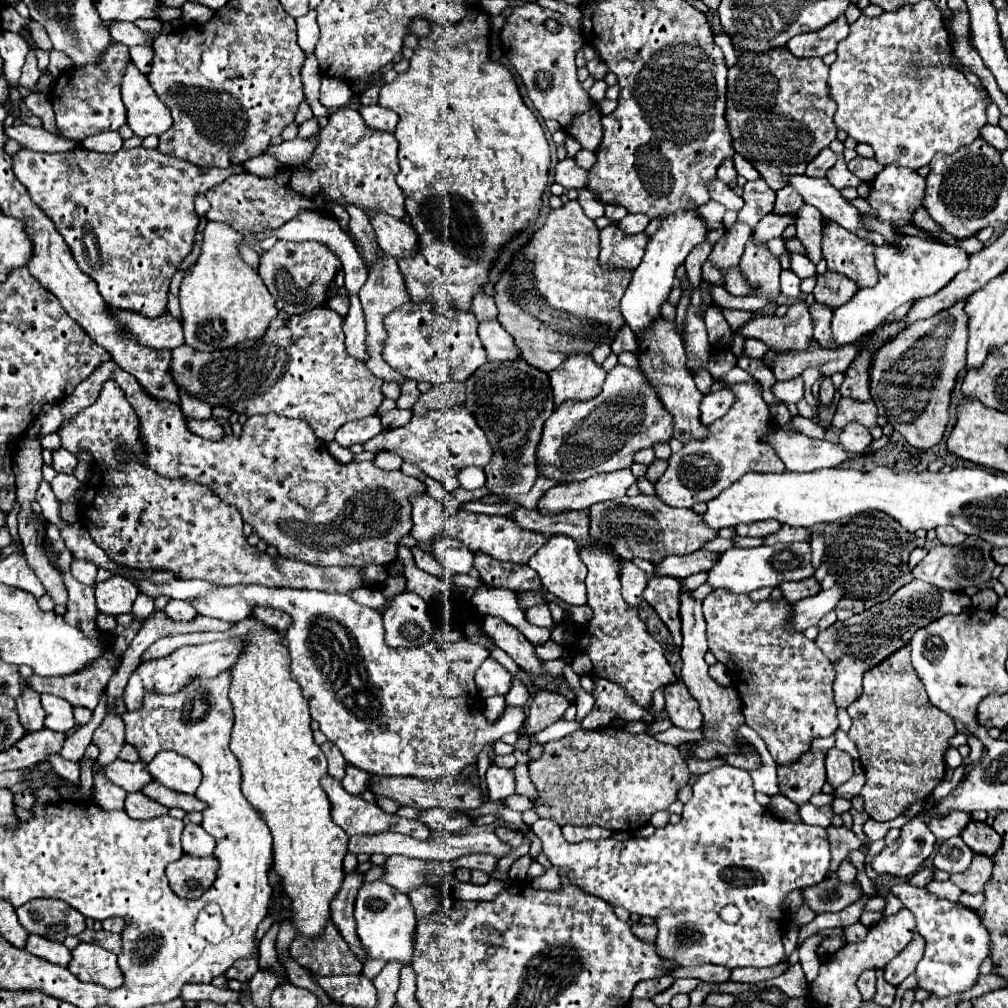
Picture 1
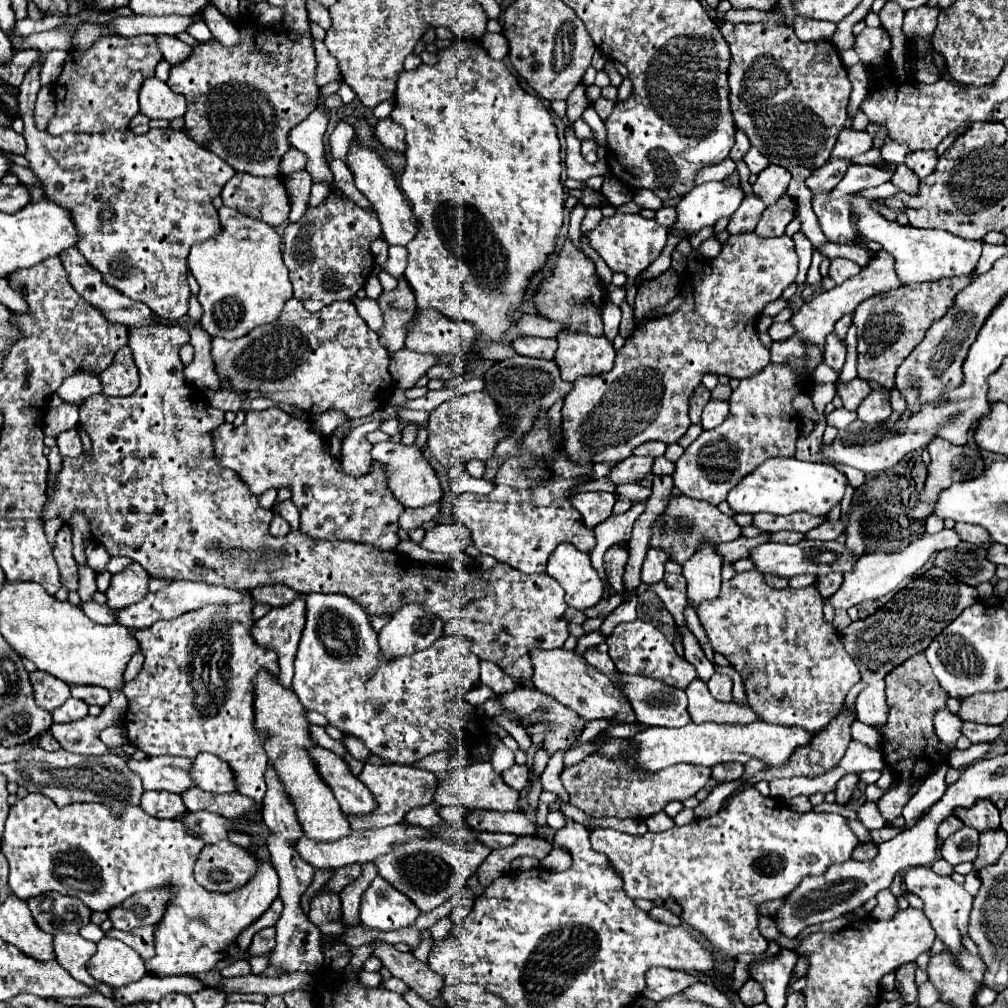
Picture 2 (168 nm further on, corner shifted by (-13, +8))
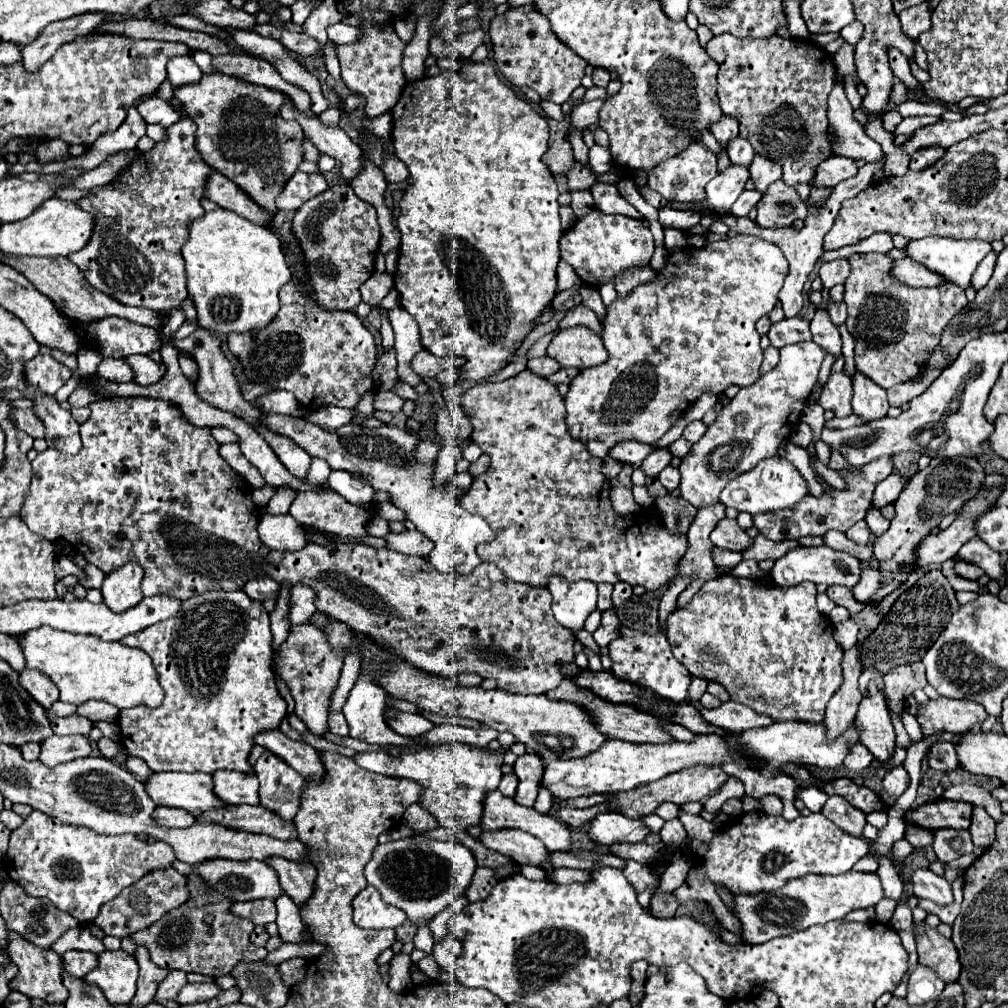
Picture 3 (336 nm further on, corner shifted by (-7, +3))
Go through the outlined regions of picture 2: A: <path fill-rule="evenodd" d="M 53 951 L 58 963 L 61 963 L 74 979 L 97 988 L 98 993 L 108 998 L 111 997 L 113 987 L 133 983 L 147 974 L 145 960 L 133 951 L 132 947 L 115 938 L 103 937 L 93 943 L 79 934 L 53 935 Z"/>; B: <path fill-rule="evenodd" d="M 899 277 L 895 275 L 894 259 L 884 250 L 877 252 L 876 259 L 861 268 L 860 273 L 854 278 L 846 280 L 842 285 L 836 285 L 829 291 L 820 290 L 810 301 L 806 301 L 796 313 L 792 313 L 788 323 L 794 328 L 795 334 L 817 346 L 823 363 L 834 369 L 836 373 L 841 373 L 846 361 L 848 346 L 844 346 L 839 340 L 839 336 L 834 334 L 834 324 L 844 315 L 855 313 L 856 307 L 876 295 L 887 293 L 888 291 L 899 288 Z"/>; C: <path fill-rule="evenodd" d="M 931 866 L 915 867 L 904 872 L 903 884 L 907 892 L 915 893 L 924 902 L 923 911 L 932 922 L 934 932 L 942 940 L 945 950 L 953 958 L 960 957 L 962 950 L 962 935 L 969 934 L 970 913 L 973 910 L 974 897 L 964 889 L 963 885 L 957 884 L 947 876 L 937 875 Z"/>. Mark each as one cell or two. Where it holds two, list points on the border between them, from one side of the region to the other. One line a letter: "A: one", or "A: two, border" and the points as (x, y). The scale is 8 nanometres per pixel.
A: two, border (97, 943), (93, 954), (85, 963), (87, 972), (96, 980), (109, 984), (112, 987)
B: two, border (833, 332), (825, 339), (822, 357)
C: one

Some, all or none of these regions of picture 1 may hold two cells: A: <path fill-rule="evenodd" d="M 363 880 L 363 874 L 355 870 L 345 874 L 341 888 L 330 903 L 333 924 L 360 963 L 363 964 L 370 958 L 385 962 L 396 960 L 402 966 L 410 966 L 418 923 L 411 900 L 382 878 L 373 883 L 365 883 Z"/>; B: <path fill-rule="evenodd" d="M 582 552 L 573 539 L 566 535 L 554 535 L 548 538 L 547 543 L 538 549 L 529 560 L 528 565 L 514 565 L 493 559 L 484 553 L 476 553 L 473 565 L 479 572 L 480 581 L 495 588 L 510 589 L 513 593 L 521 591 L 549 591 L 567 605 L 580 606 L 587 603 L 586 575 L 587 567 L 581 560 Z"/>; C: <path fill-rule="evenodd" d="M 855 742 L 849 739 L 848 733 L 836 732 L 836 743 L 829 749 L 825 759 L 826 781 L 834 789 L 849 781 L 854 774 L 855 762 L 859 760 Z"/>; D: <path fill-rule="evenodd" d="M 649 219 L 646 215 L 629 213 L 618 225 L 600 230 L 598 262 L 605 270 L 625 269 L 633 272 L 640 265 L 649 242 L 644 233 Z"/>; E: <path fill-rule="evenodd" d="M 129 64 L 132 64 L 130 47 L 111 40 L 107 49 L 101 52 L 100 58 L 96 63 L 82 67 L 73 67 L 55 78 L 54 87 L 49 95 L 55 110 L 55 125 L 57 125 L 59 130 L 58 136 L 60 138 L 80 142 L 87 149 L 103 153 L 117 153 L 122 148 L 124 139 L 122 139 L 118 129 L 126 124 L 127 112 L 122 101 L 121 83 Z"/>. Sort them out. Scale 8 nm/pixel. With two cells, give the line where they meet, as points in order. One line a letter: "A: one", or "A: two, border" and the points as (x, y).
A: two, border (364, 882), (356, 892), (353, 918), (357, 939), (367, 957)
B: two, border (527, 566), (535, 572), (543, 589)
C: two, border (833, 746), (846, 752), (854, 763)
D: two, border (617, 226), (627, 233), (643, 232)
E: two, border (117, 131), (98, 132), (87, 136), (80, 142)

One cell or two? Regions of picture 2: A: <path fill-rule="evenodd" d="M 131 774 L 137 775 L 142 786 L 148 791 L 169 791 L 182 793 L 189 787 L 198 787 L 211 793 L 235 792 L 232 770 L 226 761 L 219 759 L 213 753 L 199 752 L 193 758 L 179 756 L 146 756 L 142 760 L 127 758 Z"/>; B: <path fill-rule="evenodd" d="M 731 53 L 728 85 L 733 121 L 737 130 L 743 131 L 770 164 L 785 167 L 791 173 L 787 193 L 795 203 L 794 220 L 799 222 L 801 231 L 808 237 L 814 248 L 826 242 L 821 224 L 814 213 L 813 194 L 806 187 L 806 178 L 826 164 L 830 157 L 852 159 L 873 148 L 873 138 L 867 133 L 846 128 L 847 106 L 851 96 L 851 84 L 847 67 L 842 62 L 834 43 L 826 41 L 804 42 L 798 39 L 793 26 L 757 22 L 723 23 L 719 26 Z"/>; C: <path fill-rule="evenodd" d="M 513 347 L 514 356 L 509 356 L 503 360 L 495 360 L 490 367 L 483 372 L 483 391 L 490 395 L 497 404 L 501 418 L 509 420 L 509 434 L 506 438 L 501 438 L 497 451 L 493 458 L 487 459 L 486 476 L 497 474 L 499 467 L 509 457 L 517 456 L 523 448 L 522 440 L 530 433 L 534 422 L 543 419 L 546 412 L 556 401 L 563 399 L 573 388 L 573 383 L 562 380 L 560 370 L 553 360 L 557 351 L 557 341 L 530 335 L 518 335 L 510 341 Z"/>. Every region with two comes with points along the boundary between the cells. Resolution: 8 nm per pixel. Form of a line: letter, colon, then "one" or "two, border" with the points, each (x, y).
A: two, border (193, 758), (188, 773), (194, 785)
B: two, border (845, 128), (837, 136), (831, 148), (831, 156)
C: two, border (515, 354), (534, 356), (552, 359)

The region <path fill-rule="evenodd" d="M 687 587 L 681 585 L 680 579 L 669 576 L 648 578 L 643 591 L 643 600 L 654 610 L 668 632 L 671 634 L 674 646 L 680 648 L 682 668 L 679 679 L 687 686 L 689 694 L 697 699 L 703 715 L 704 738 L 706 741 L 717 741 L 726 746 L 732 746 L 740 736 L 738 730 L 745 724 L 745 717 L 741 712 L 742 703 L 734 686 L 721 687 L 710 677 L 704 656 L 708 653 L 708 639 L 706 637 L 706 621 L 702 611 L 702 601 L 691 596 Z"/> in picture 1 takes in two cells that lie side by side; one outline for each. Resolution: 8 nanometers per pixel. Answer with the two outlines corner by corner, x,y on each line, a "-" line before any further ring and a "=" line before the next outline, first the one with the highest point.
669,576
648,578
647,586
643,591
643,600
654,610
668,632
671,634
674,646
682,647
681,619
679,615
679,596
681,595
680,579
=
681,586
679,615
682,624
682,647
680,647
682,668
679,679
687,686
689,694
699,702
699,708
704,718
702,728
704,728
705,740
732,746
740,738
737,732
739,727
745,724
745,717
741,712
741,699
733,685
721,687
709,675
707,663
704,661
704,656
708,653
708,639
702,601
697,601
691,596
691,592
687,587

